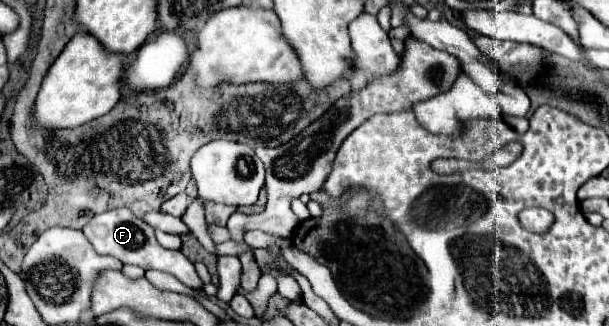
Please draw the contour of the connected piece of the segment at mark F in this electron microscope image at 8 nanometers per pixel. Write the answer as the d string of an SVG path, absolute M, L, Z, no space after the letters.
M114 208L114 210L92 216L82 232L98 254L114 256L122 264L136 264L144 270L160 270L160 272L172 274L174 278L178 278L182 284L190 288L202 288L202 280L198 278L194 264L182 252L162 248L154 236L154 228L146 224L142 218L134 216L128 208Z

